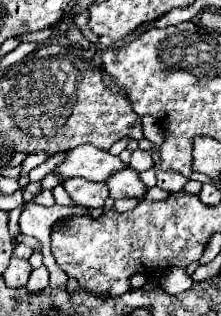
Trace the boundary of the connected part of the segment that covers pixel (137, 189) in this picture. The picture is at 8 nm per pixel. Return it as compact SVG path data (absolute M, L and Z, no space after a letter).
M124 168L116 174L112 174L112 178L108 178L108 182L104 182L110 190L110 198L118 200L118 198L138 198L142 200L144 198L144 192L146 192L146 186L140 182L138 178L138 172L132 170L132 168Z

